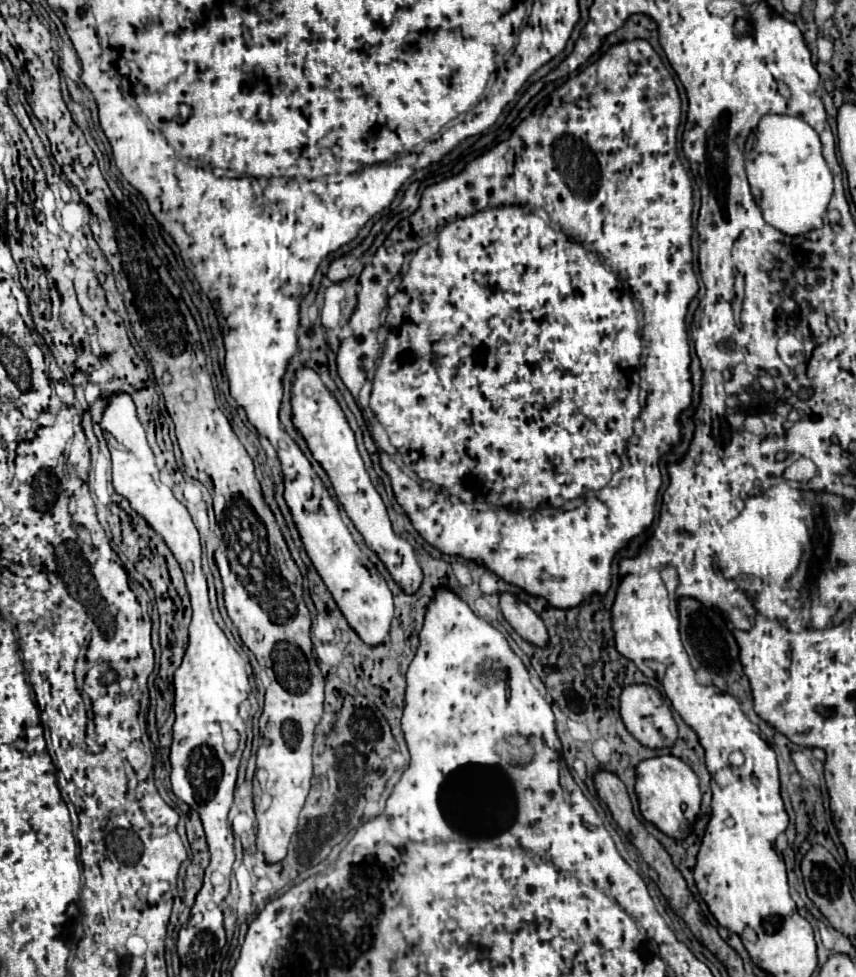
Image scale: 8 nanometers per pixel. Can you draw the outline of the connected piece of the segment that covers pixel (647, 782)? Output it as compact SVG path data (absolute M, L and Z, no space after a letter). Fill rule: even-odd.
M654 756L654 758L642 760L636 766L636 796L640 804L640 814L644 816L644 820L652 822L672 838L686 838L690 834L692 814L698 812L702 794L698 786L698 776L686 762L682 762L676 756ZM682 804L694 806L694 810L684 812Z

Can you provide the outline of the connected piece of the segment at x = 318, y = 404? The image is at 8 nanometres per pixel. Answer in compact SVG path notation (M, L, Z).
M300 368L296 372L296 382L292 386L292 420L294 420L296 430L304 436L308 448L312 450L312 456L326 470L340 504L344 506L348 518L354 522L358 532L364 536L366 546L378 554L378 558L390 570L392 578L408 594L416 592L422 582L422 570L418 566L414 548L406 540L402 540L400 536L394 534L386 506L364 468L362 456L356 448L354 432L350 428L340 404L330 394L330 390L322 384L320 376L310 368Z

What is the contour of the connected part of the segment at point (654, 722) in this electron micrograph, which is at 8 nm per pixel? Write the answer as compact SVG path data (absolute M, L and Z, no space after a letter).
M630 684L622 690L622 694L620 694L620 716L622 716L626 730L642 746L648 746L648 748L672 746L676 736L678 736L678 728L676 728L676 722L672 718L672 712L670 712L666 700L662 698L662 694L656 688L652 688L648 684Z

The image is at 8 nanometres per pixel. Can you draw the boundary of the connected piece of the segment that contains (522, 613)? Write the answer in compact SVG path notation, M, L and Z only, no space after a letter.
M510 592L500 594L500 610L506 618L506 622L530 644L536 646L546 646L548 642L548 632L540 616L522 600L512 596Z

